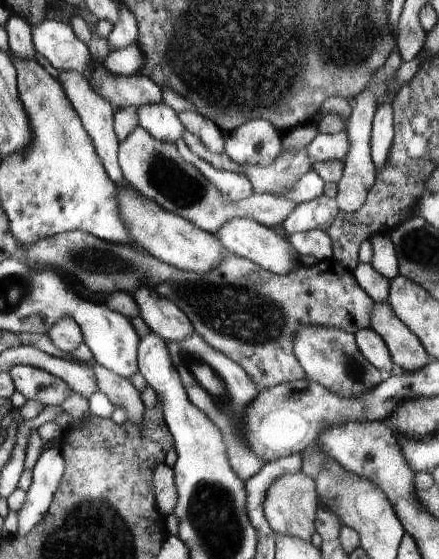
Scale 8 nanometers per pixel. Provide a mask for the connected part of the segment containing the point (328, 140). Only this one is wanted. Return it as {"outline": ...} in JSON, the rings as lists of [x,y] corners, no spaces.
{"outline":[[[343,130],[336,134],[324,134],[318,136],[306,147],[306,154],[311,162],[344,160],[350,148],[348,133]]]}

